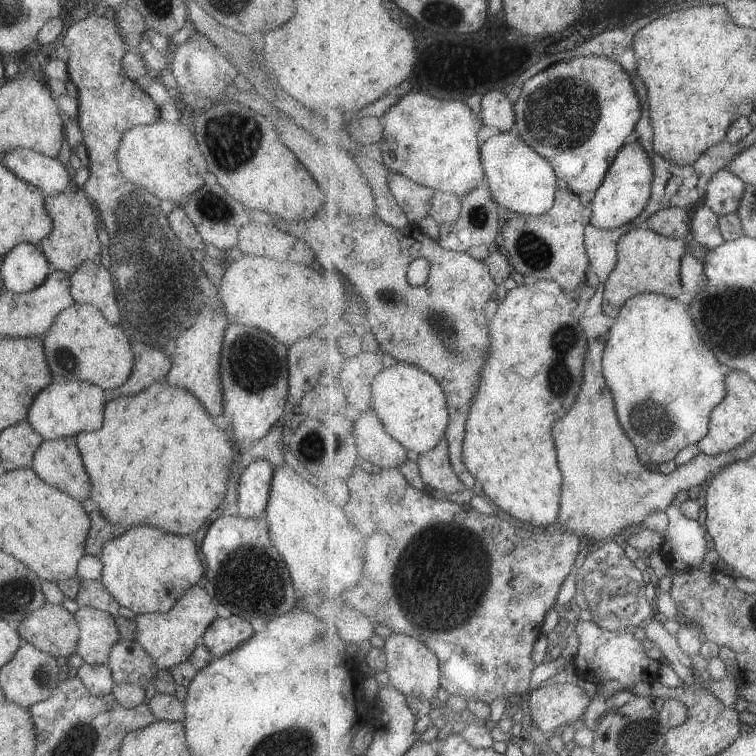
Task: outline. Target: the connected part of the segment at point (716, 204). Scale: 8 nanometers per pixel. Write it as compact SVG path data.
M728 169L721 170L709 180L705 205L719 217L738 213L741 200L744 199L747 184Z

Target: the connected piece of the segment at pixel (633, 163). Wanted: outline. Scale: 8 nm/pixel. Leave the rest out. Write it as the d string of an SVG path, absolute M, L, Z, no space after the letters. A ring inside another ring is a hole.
M639 140L621 148L617 159L609 168L604 184L596 191L588 211L588 224L601 230L617 229L624 224L633 222L648 208L652 200L654 180L652 158L645 152Z

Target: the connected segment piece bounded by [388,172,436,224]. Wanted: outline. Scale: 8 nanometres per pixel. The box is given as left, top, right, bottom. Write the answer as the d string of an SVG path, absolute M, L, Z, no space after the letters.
M393 172L389 174L388 186L410 223L417 224L425 216L430 216L431 200L436 192L433 188L427 188L403 174Z

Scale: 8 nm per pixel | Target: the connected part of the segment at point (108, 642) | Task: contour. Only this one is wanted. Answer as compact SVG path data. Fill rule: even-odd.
M87 607L72 615L78 628L75 654L87 664L106 665L110 648L120 640L114 616Z

